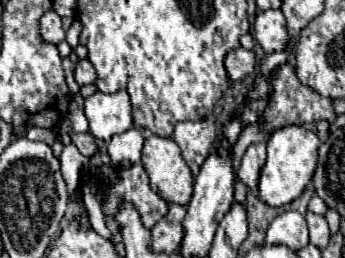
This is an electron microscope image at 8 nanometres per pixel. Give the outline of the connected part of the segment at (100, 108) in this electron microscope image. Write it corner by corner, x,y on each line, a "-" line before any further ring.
96,91
84,101
84,113
90,123
90,133
106,143
112,139
112,135
124,133
130,127
134,127
130,97
126,91

